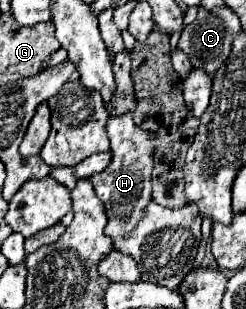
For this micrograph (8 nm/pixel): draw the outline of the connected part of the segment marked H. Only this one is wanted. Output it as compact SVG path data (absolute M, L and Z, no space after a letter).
M131 114L109 118L107 122L107 136L111 140L113 162L107 170L93 176L93 188L97 196L107 206L109 224L105 234L111 238L123 236L135 228L135 224L143 218L143 210L151 202L151 170L153 170L153 148L155 148L155 134L149 134L133 124Z

